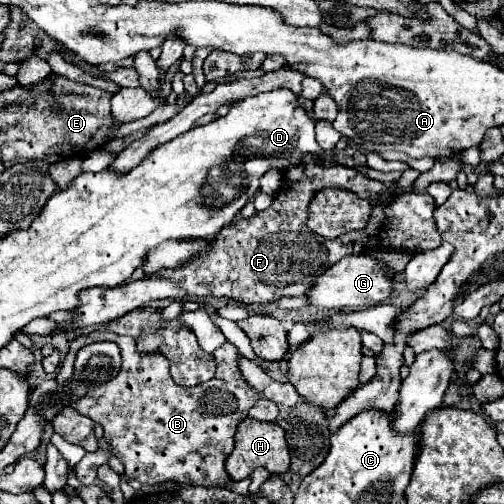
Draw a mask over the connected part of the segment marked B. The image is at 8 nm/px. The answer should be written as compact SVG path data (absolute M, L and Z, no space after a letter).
M92 331L70 343L70 351L56 381L62 383L72 375L72 357L76 357L82 343L102 339L118 343L122 351L122 371L116 379L78 399L74 409L104 427L110 451L124 463L124 475L148 485L176 481L202 487L224 487L230 481L230 477L226 477L224 461L234 449L236 427L260 399L258 393L254 393L250 385L242 385L242 377L238 377L238 349L232 343L220 347L222 359L218 369L226 369L228 381L214 377L196 387L180 387L170 377L166 357L160 353L142 355L137 351L136 339L131 336L112 337L106 331Z

